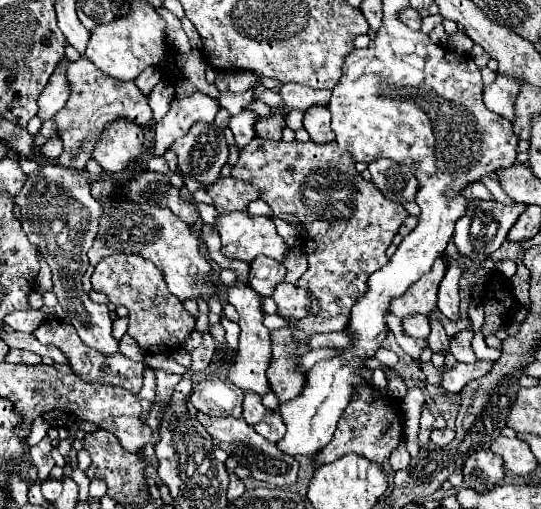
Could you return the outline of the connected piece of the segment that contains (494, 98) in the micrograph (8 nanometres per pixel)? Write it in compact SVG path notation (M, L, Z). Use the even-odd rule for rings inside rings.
M498 75L496 81L484 89L484 103L490 111L506 117L508 121L514 121L514 101L518 97L518 89L518 81Z

